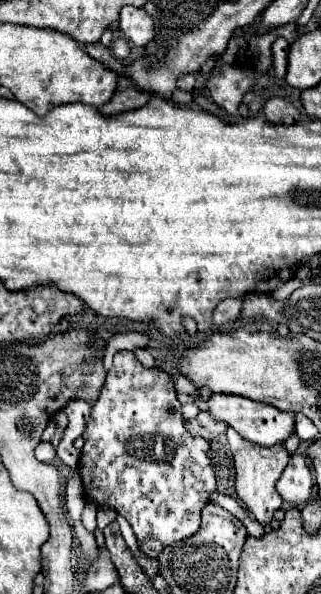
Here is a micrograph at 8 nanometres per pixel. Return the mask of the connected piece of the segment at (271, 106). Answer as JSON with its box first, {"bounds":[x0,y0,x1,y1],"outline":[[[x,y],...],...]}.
{"bounds":[263,97,299,125],"outline":[[[271,97],[265,103],[263,113],[265,113],[267,121],[271,121],[271,123],[289,123],[291,125],[299,119],[297,109],[287,99],[281,99],[281,97]]]}

